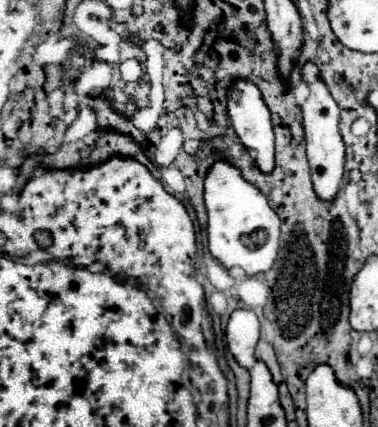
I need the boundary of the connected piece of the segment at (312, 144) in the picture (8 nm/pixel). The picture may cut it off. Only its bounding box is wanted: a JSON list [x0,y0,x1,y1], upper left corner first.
[302,62,344,200]

